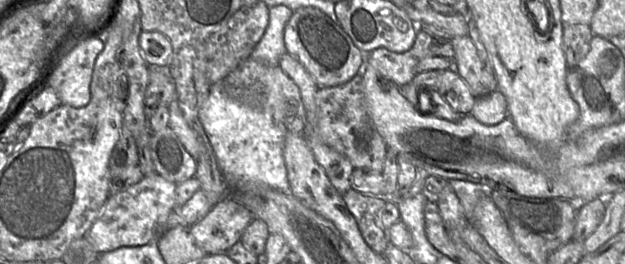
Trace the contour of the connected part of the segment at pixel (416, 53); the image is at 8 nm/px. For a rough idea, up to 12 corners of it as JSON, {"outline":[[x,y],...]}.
{"outline":[[417,31],[413,46],[397,53],[378,48],[367,54],[381,79],[400,87],[417,74],[418,63],[437,40]]}

